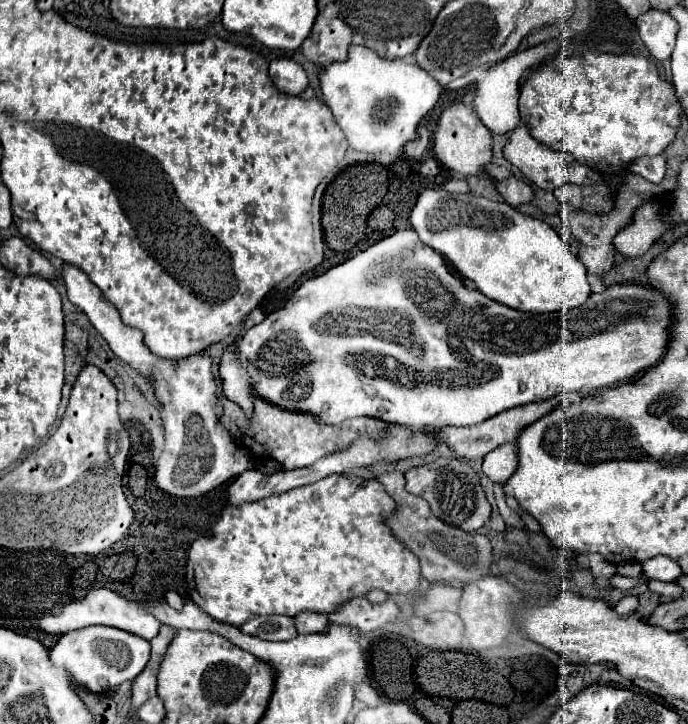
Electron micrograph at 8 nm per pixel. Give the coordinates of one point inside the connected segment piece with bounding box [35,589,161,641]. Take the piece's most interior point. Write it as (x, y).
(101, 606)

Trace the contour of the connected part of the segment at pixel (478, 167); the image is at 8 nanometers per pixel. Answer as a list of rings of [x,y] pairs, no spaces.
[[[455,103],[449,109],[445,109],[439,117],[439,125],[435,131],[435,157],[449,169],[469,177],[475,173],[481,173],[487,163],[491,163],[491,133],[489,129],[479,121],[475,115],[475,109],[471,105]]]

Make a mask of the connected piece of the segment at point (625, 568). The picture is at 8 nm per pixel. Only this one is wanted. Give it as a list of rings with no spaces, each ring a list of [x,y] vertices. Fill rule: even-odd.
[[[627,563],[627,565],[619,565],[617,573],[623,577],[639,577],[643,575],[643,569],[641,569],[641,563]]]

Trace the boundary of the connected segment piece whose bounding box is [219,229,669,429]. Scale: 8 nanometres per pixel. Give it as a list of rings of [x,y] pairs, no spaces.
[[[401,229],[401,231],[393,233],[391,237],[385,237],[379,243],[367,247],[359,255],[347,259],[345,263],[331,267],[323,275],[317,275],[317,277],[303,281],[301,287],[285,303],[285,307],[269,313],[263,323],[247,329],[247,333],[243,335],[243,339],[237,345],[231,343],[225,349],[223,357],[221,357],[219,373],[221,373],[221,381],[223,381],[223,395],[227,399],[239,403],[247,415],[251,415],[253,403],[251,403],[249,387],[253,387],[259,397],[263,397],[271,403],[283,405],[285,409],[291,407],[295,411],[307,411],[307,413],[313,411],[321,421],[327,421],[333,425],[345,421],[345,419],[351,419],[351,417],[367,415],[367,417],[387,419],[391,423],[399,423],[399,425],[405,425],[411,429],[423,429],[427,425],[433,425],[433,427],[457,425],[457,427],[461,427],[461,425],[477,425],[479,421],[485,421],[487,417],[493,417],[493,415],[497,415],[505,409],[511,409],[515,405],[543,401],[543,399],[551,399],[551,397],[557,397],[561,393],[573,393],[573,391],[587,395],[599,387],[609,387],[609,385],[615,385],[627,377],[633,377],[635,373],[639,373],[639,371],[643,371],[643,369],[647,369],[659,361],[659,357],[667,345],[667,325],[669,325],[669,301],[659,291],[651,289],[651,287],[641,287],[641,285],[633,287],[633,283],[609,285],[601,293],[591,293],[591,297],[583,305],[579,305],[571,311],[559,311],[559,313],[551,313],[551,315],[549,313],[535,313],[533,315],[533,313],[505,307],[497,301],[483,297],[483,293],[479,293],[475,289],[469,291],[469,287],[463,285],[463,281],[449,271],[443,257],[437,251],[433,251],[431,247],[423,245],[413,229]]]

